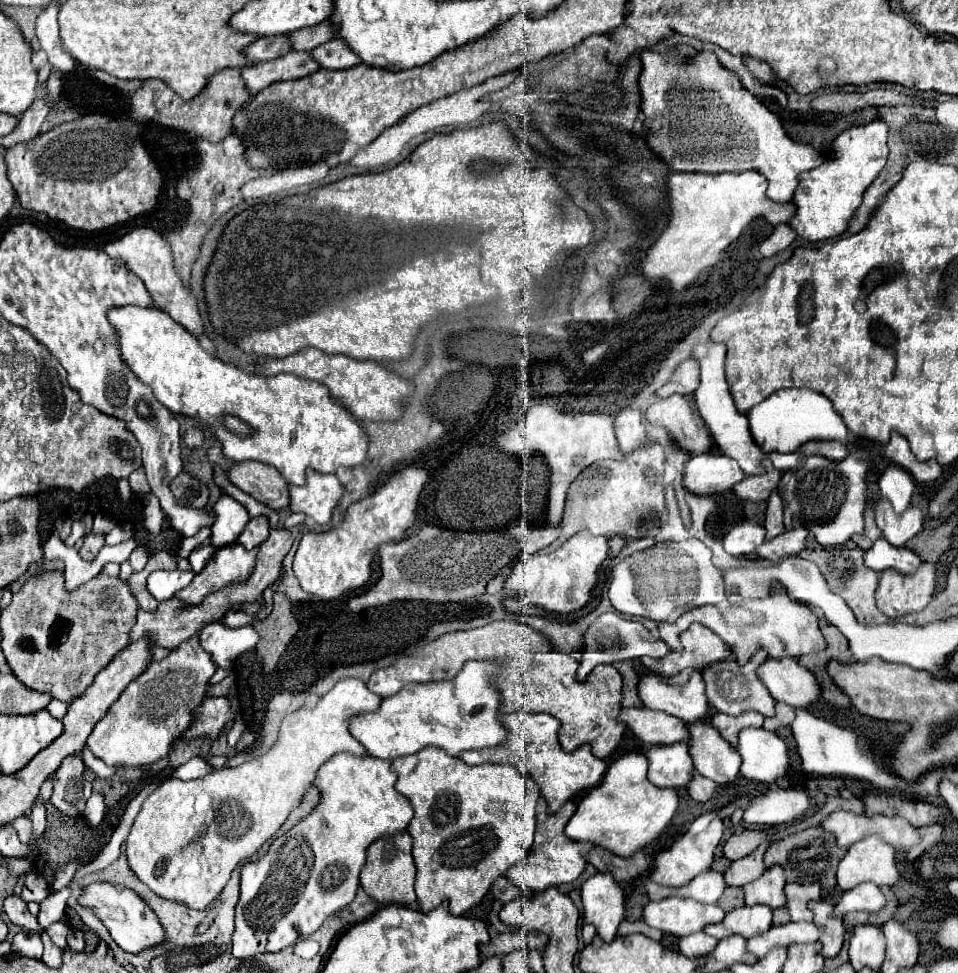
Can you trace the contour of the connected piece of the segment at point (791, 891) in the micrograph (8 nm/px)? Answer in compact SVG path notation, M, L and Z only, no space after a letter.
M787 883L785 895L787 895L787 909L791 921L813 921L813 913L809 911L807 903L817 901L819 893L821 893L821 885L817 883L809 883L809 885Z

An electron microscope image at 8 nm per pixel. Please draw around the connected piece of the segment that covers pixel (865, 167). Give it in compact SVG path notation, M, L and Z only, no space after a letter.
M875 119L863 127L851 127L833 141L833 159L801 173L793 195L797 207L789 227L807 241L823 241L841 235L861 205L863 191L873 183L887 161L887 123Z

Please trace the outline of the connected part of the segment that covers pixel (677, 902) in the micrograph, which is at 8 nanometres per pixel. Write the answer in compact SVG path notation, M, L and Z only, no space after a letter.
M669 897L657 903L651 901L643 911L643 919L649 927L677 937L697 933L709 923L719 923L723 917L725 911L719 905L701 905L681 897Z

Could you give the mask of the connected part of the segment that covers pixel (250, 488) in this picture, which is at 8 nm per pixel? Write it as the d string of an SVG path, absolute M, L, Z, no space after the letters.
M261 461L235 463L227 469L227 477L241 491L253 495L275 511L285 509L289 503L287 481L277 473L277 469L273 469L273 465L265 465Z

